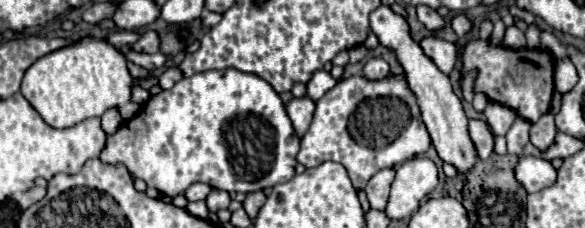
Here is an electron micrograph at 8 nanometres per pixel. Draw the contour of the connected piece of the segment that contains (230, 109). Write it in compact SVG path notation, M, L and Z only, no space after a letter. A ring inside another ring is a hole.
M222 69L184 77L172 89L150 97L136 117L132 117L126 125L120 125L114 135L108 135L100 159L104 163L124 163L130 175L144 179L148 187L158 189L162 195L176 197L196 181L228 193L272 189L274 185L286 183L294 177L298 151L300 137L296 135L286 107L272 85L254 73Z

